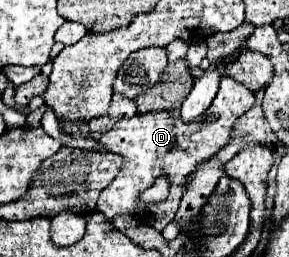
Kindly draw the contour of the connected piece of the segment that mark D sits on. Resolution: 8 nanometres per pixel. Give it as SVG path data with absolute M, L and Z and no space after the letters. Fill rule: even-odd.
M224 75L220 83L220 91L214 97L212 105L208 107L208 111L192 123L184 123L180 117L174 117L168 111L160 111L160 113L136 115L132 119L122 119L104 135L92 135L88 123L80 123L80 121L60 121L60 131L70 137L94 139L98 143L96 151L118 153L122 157L122 167L114 179L114 187L106 187L98 197L96 209L100 213L104 213L108 219L120 213L148 217L150 225L156 231L162 231L170 221L174 221L180 199L186 193L188 183L194 179L198 165L214 157L220 147L230 143L230 131L236 125L236 119L246 111L250 111L254 107L254 101L256 101L254 93L248 87ZM160 175L168 175L168 181L170 181L168 197L152 207L146 203L140 203L140 193L152 187L154 179L158 179Z

